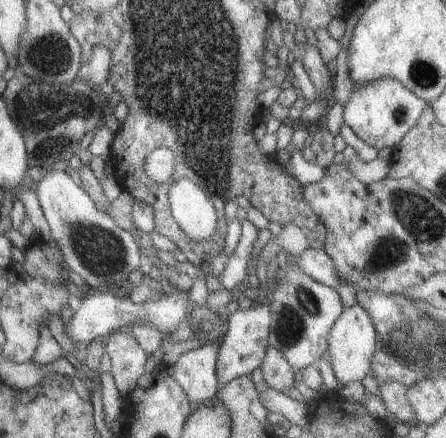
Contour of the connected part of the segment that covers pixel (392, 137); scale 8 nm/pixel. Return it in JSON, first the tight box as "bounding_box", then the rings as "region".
{"bounding_box":[343,77,428,150],"region":[[[382,77],[378,81],[370,81],[366,85],[353,87],[348,100],[343,105],[343,123],[348,125],[352,133],[377,150],[382,147],[394,148],[422,115],[422,111],[428,107],[428,103],[418,99],[412,91],[408,91],[404,85],[390,77]]]}

